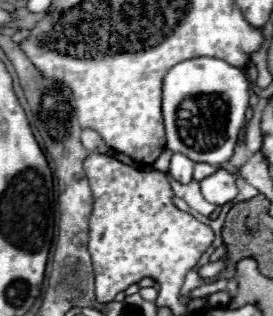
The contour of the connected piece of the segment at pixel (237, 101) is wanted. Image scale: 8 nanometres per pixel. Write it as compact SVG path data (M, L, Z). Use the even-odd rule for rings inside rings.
M192 58L178 62L164 78L162 112L166 140L172 152L180 152L194 162L220 166L234 154L236 138L244 126L250 100L250 82L242 68L220 58Z

